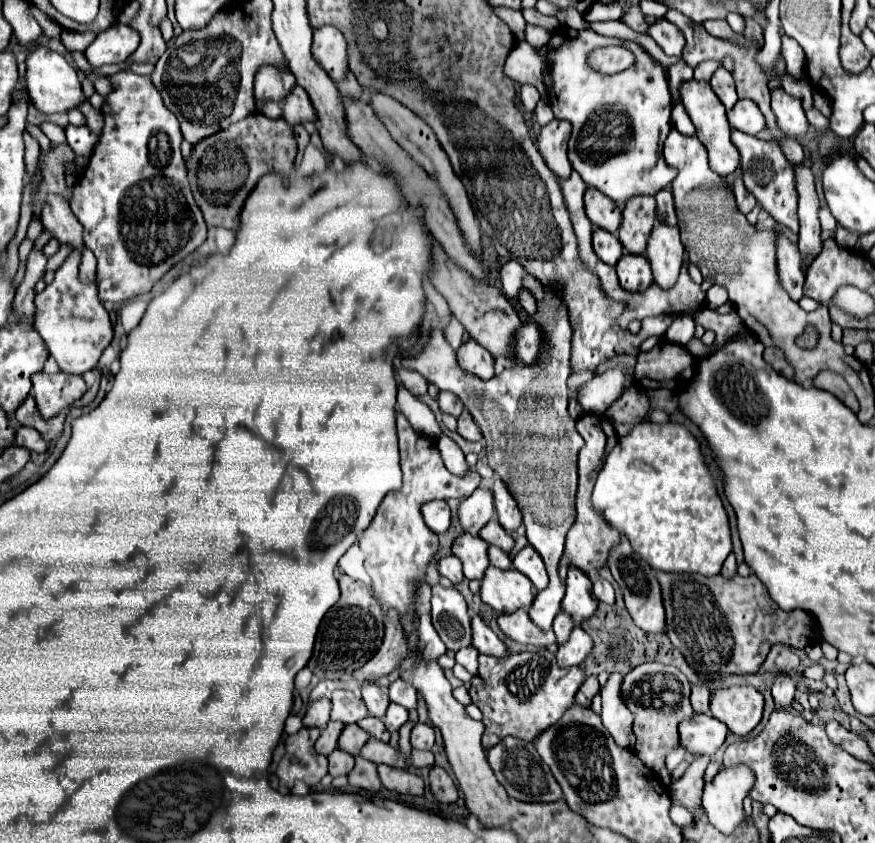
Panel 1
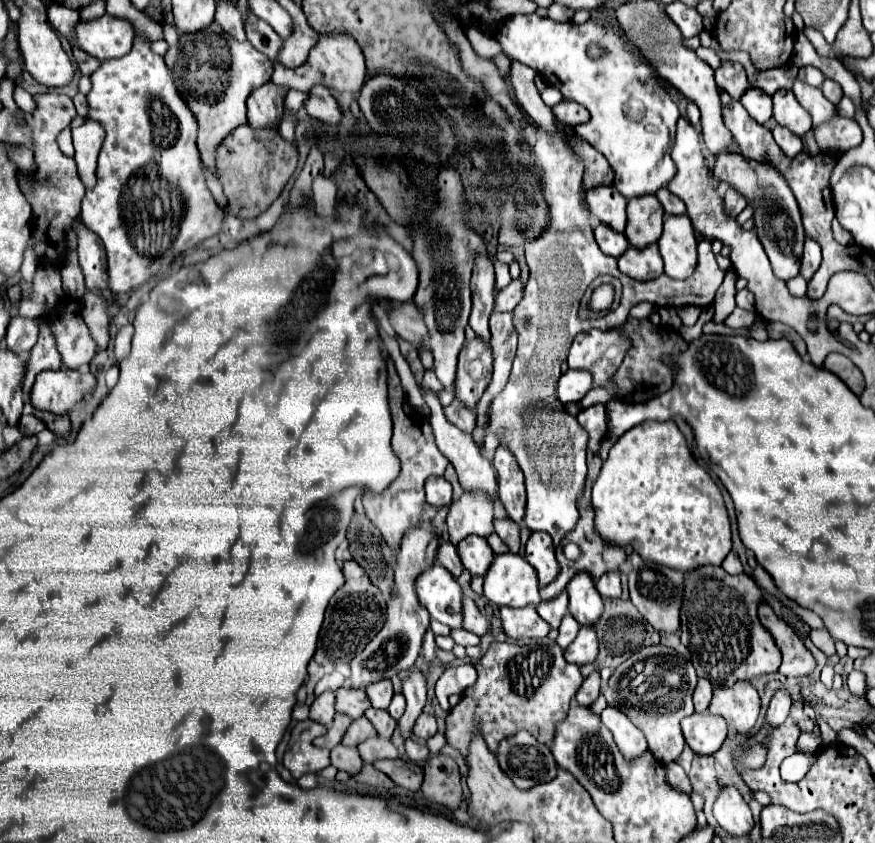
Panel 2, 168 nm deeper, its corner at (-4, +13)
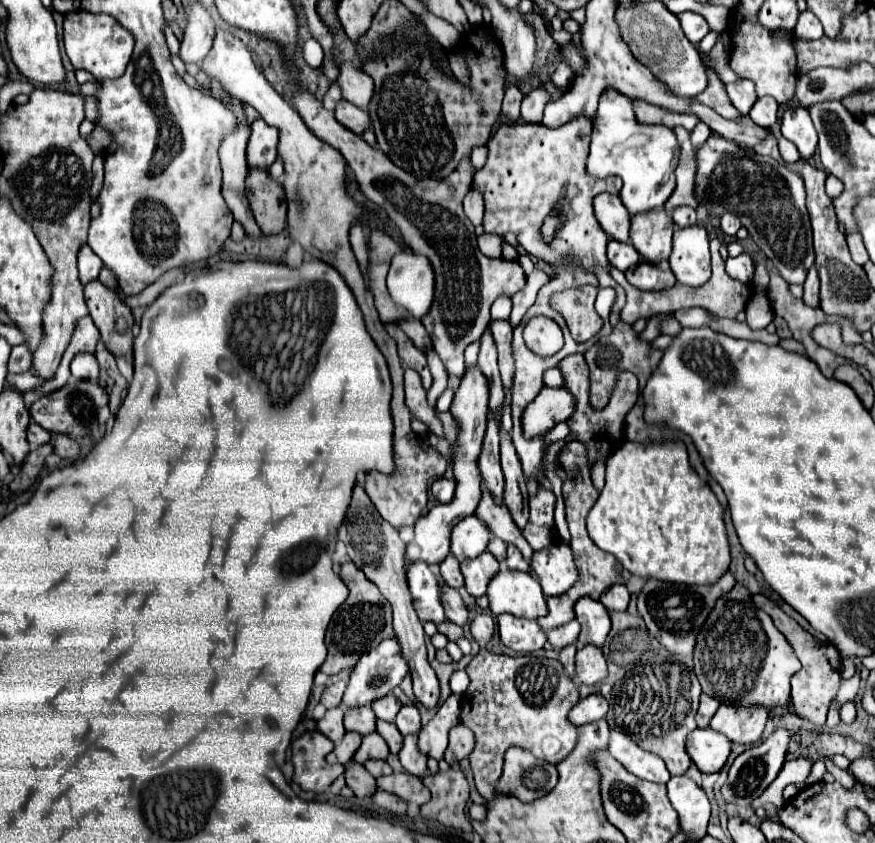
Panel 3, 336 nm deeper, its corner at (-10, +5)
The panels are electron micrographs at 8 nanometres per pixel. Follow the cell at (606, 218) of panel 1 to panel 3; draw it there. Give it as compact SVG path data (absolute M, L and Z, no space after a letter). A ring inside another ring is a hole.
M601 193L593 201L595 215L599 225L605 229L605 233L621 243L629 241L629 227L631 227L631 215L625 211L625 205L621 203L619 195L613 193Z

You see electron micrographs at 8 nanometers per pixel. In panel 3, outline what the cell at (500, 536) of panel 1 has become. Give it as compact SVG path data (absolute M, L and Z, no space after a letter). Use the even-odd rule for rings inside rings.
M511 543L507 545L507 567L517 571L529 571L529 563L523 559L521 551L517 551L517 547L513 547Z

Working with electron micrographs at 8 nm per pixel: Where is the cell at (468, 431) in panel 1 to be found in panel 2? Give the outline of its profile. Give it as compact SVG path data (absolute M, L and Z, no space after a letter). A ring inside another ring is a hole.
M457 399L451 401L451 405L443 407L443 413L449 423L453 423L463 433L471 433L475 429L475 411L465 409Z

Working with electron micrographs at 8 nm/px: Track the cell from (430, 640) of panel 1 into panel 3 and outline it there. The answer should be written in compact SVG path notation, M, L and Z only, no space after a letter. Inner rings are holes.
M417 733L405 735L403 747L399 751L399 759L401 759L401 765L405 767L405 771L409 771L411 775L421 777L427 771L427 755L421 753L417 747Z

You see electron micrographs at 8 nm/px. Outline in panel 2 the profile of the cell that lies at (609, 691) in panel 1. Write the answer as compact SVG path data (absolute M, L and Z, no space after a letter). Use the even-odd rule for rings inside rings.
M607 707L601 713L603 725L611 731L619 751L625 755L625 759L637 759L647 751L647 739L645 735L633 727L633 723L615 707Z

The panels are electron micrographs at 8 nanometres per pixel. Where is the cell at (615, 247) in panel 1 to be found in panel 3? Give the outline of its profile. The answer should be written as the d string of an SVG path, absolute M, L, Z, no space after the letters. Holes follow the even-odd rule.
M613 239L607 245L607 257L609 257L609 263L621 271L627 271L629 267L641 261L637 249L631 243L617 243Z

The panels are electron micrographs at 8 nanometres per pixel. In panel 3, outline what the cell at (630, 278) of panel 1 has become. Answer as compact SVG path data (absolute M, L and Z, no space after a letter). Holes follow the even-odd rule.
M641 261L639 265L625 271L625 277L631 285L645 291L661 291L675 285L675 275L671 273L667 261L661 261L661 263Z

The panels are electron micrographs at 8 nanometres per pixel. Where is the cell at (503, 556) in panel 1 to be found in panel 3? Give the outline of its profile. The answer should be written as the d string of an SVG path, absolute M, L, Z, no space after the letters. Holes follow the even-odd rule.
M491 539L489 541L489 547L487 547L493 555L495 555L495 559L499 561L499 563L503 563L505 561L505 557L507 557L507 543L505 541L501 541L501 539Z

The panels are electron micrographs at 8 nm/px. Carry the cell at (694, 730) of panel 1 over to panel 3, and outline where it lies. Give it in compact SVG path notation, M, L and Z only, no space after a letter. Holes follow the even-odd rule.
M711 727L695 729L687 737L687 753L701 773L717 773L731 753L731 741Z

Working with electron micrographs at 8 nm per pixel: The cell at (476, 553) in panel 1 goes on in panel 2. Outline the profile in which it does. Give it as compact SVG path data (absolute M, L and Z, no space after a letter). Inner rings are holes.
M471 535L471 537L463 539L457 545L457 551L459 551L463 567L471 575L481 575L483 577L487 573L489 565L493 563L493 559L495 559L487 539L485 537L477 537L477 535Z

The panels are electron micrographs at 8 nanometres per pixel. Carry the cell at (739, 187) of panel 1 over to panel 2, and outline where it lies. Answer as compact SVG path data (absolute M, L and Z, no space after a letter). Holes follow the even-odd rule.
M727 189L725 197L723 197L723 209L725 209L725 215L735 217L735 215L739 215L745 207L747 207L747 203L745 203L743 195L739 195L735 189Z

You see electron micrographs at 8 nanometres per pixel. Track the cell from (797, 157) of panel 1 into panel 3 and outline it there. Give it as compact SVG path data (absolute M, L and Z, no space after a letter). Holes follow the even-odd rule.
M785 137L779 139L779 151L781 151L781 157L783 157L785 163L795 163L795 161L801 159L797 147L795 147L791 141L787 141Z

